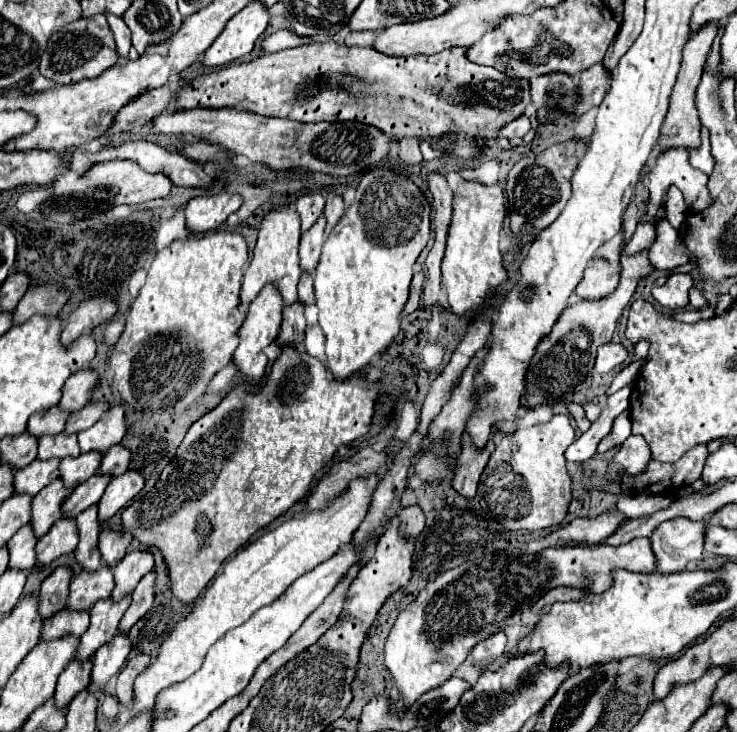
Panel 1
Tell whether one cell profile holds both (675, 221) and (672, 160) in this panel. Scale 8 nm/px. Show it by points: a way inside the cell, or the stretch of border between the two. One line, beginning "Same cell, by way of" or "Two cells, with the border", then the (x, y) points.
Two cells, with the border (664, 203), (668, 188), (675, 185), (683, 193), (683, 197), (685, 197), (688, 213)

